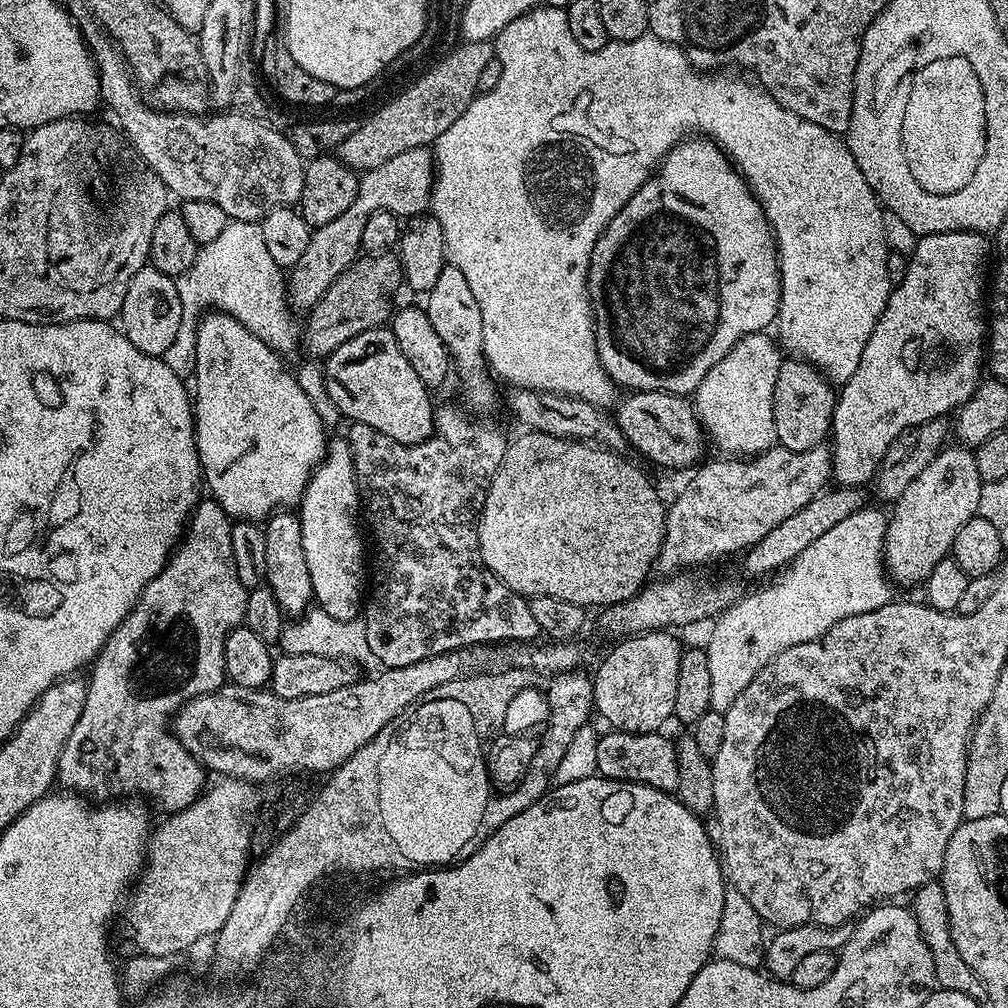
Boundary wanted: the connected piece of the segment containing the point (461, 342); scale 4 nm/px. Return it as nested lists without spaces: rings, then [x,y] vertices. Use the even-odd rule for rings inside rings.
[[[445,266],[438,277],[438,282],[434,283],[434,288],[426,294],[426,300],[430,322],[434,322],[434,330],[438,330],[438,338],[442,338],[446,346],[451,363],[454,365],[454,376],[460,379],[460,392],[465,400],[463,403],[473,413],[484,414],[496,400],[496,388],[492,385],[493,373],[484,358],[482,310],[478,310],[478,301],[470,291],[470,285],[466,283],[466,274],[462,274],[462,270],[457,268]]]

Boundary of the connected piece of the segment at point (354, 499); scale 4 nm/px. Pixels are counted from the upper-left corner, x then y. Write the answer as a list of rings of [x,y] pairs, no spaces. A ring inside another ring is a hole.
[[[340,438],[327,445],[323,460],[312,471],[304,495],[300,497],[298,515],[315,603],[336,619],[359,617],[366,596],[366,540],[360,537],[362,505],[347,439]]]

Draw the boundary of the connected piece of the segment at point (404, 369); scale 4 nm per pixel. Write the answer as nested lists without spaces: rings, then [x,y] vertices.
[[[387,327],[371,328],[342,342],[322,367],[326,390],[345,421],[374,426],[374,430],[403,444],[420,444],[432,435],[434,403],[428,397],[430,389],[414,374]]]

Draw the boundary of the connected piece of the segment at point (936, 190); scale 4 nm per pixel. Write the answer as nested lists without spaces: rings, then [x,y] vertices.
[[[966,57],[938,58],[916,73],[910,102],[906,102],[906,118],[902,118],[902,146],[918,186],[939,196],[962,190],[978,170],[987,137],[984,91]]]

